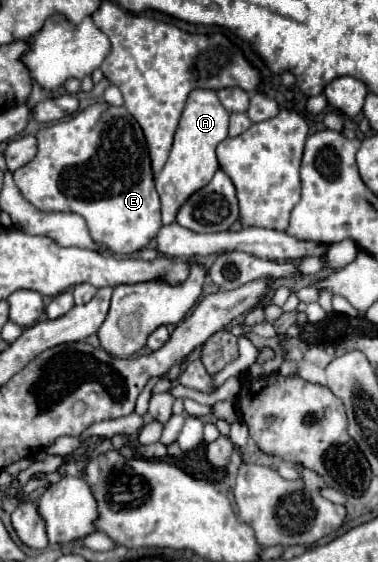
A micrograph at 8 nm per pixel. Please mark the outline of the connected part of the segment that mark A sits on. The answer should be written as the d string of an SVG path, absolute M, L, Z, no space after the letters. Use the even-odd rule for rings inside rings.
M195 88L189 94L183 116L179 120L179 128L175 132L169 160L159 172L159 180L155 178L157 192L161 198L163 224L175 222L175 212L179 210L179 204L183 204L183 200L187 200L191 192L203 188L203 184L207 184L207 180L211 180L211 176L217 172L219 162L215 156L215 148L221 140L227 138L227 124L229 124L229 112L221 106L215 90Z

